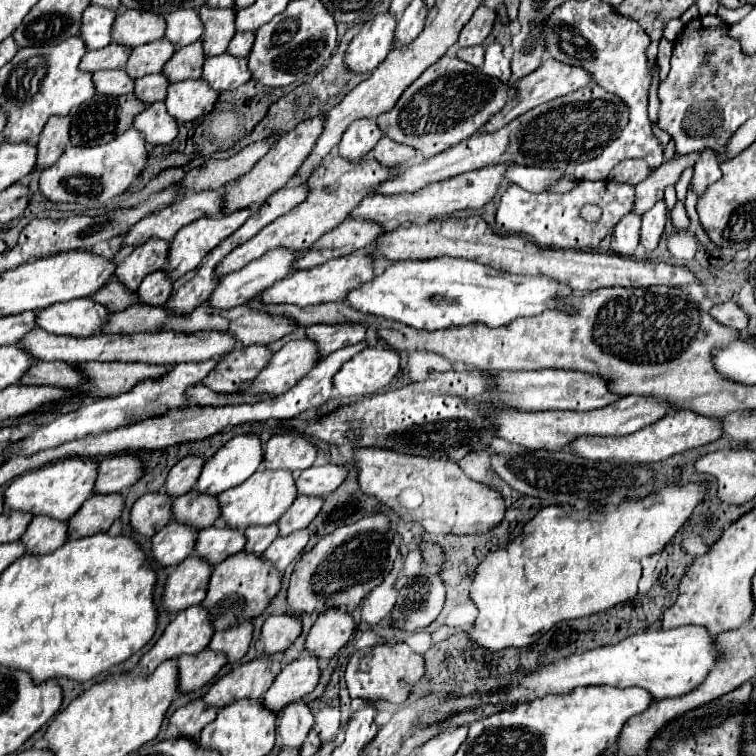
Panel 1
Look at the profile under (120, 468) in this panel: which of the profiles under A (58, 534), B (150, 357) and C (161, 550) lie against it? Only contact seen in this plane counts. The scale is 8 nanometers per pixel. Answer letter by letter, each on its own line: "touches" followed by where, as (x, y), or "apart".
A: apart
B: apart
C: apart

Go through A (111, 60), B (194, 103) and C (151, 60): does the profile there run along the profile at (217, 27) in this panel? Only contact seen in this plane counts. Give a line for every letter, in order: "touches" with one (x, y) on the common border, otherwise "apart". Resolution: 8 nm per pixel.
A: apart
B: apart
C: apart

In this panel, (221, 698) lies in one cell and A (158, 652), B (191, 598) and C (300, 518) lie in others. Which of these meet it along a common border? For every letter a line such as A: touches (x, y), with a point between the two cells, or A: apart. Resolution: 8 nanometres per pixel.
A: apart
B: apart
C: apart

